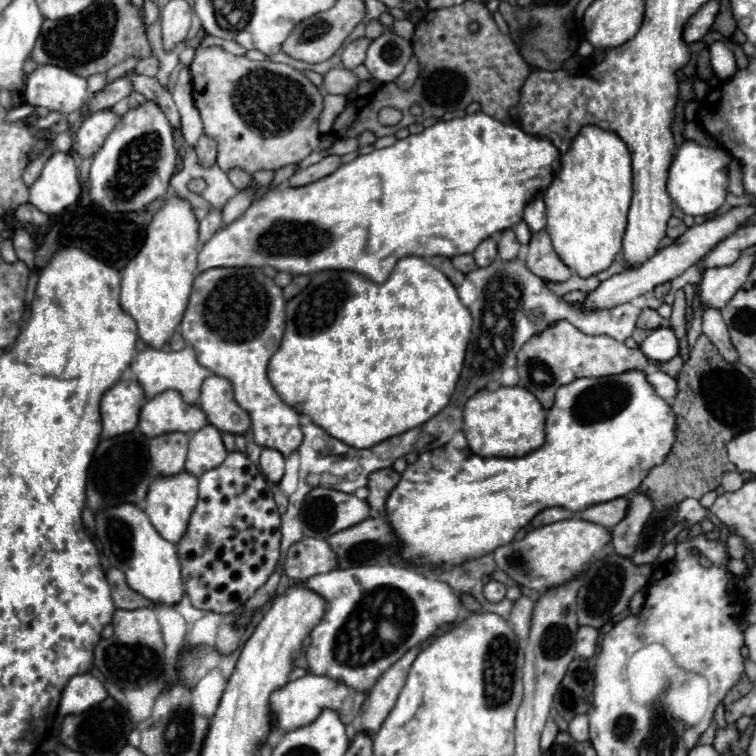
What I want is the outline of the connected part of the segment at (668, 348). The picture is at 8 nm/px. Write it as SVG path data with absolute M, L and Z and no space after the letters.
M669 326L655 328L643 340L643 344L639 348L647 358L653 358L653 360L659 360L659 362L669 362L671 358L675 358L679 354L677 338L675 338L675 334Z

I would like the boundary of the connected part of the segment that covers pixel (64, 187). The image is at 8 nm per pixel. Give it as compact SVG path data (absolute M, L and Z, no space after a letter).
M55 152L31 186L29 202L45 214L61 214L79 200L79 194L81 186L73 156L69 152Z

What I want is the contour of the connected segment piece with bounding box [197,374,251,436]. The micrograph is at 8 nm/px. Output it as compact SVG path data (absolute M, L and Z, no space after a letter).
M211 374L203 382L197 406L205 412L207 422L221 432L241 436L251 428L249 414L235 402L233 386L223 376Z

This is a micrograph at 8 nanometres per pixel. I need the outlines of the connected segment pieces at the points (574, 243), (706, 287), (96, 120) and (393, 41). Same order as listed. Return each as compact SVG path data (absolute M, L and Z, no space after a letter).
M585 126L561 158L561 170L543 192L547 232L561 262L577 276L589 278L613 264L621 252L633 194L631 154L615 132Z
M755 248L743 252L743 256L725 268L707 268L703 272L703 280L699 286L699 300L701 304L723 308L731 296L745 284L751 268L753 268L753 254Z
M101 110L91 114L77 130L75 150L79 152L79 156L91 158L101 148L109 132L117 126L117 120L121 120L121 116L115 110Z
M383 32L371 42L365 58L365 68L381 84L395 82L397 76L401 76L411 54L413 48L409 40L391 32Z

